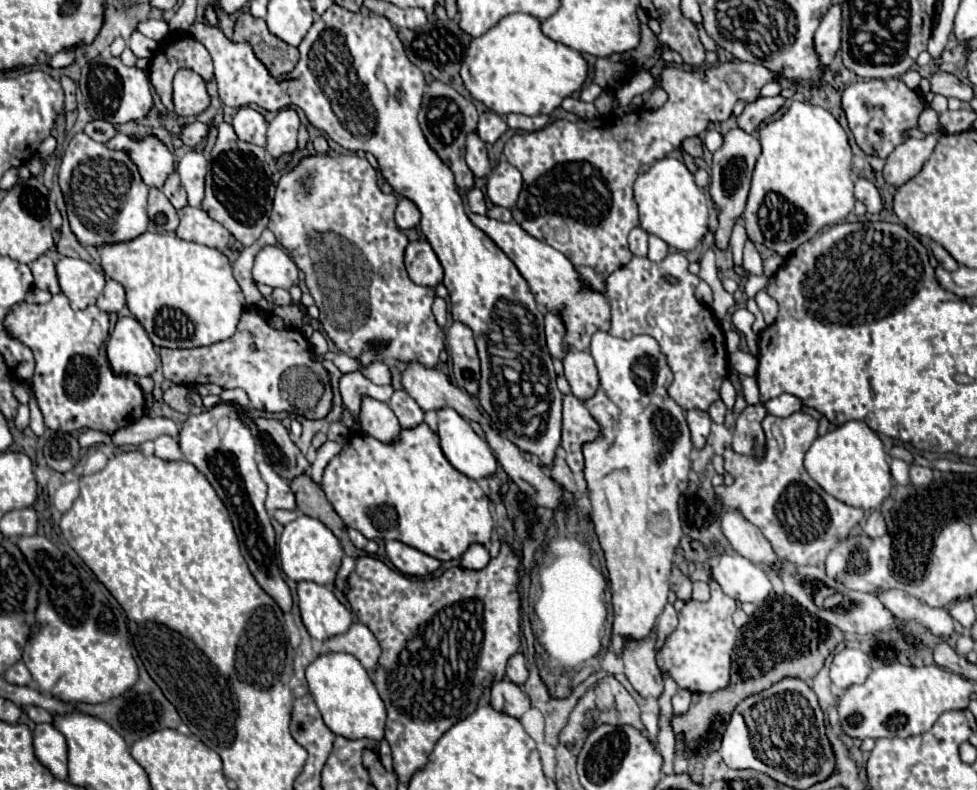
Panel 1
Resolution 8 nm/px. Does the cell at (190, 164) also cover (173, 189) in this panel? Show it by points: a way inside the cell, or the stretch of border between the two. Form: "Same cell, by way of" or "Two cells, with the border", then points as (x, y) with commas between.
Two cells, with the border (175, 171), (177, 171), (177, 173), (179, 174), (179, 177), (182, 181), (182, 186), (185, 188), (185, 191), (187, 192), (187, 205)

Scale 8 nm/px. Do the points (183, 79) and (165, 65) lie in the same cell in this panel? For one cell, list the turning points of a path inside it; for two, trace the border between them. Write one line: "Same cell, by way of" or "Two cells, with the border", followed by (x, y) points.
Two cells, with the border (173, 113), (172, 82), (177, 69), (192, 69), (207, 83)

